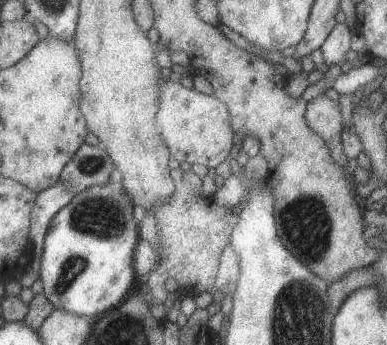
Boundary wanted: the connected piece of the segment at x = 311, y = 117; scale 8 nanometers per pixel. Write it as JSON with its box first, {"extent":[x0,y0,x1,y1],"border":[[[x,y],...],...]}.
{"extent":[303,95,349,169],"border":[[[320,95],[307,101],[303,115],[306,124],[324,139],[332,160],[344,169],[349,160],[341,145],[343,111],[337,101]]]}

